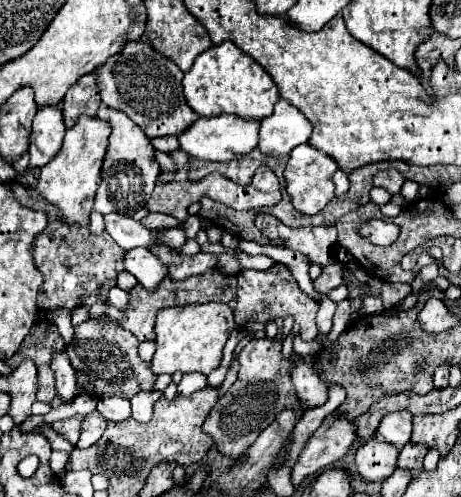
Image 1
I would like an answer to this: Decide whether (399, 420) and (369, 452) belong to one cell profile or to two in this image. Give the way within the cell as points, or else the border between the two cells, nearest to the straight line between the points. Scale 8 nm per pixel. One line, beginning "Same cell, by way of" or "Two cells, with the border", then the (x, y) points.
Two cells, with the border (374, 437), (382, 441), (392, 443), (392, 445), (395, 445), (397, 448), (400, 449)

